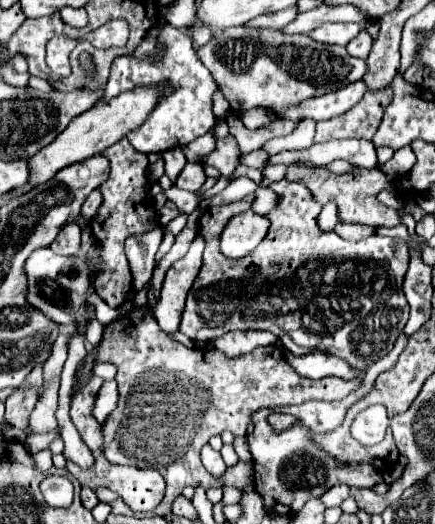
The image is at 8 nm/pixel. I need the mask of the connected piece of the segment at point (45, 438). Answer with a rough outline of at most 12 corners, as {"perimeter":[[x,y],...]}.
{"perimeter":[[61,428],[47,434],[27,436],[25,448],[29,454],[49,448]]}

